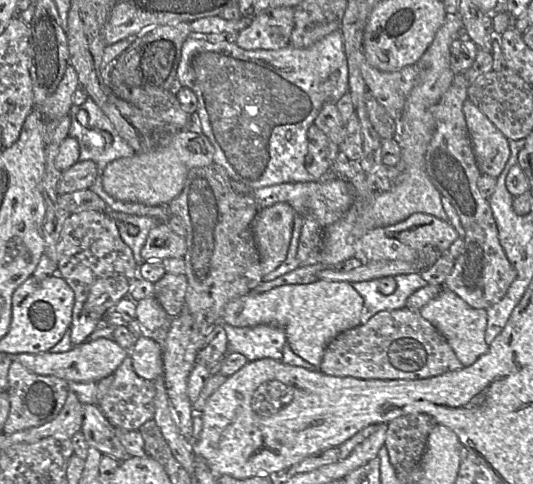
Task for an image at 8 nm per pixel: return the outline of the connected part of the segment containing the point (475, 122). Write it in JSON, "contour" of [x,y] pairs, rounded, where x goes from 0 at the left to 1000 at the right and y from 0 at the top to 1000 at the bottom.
{"contour":[[[882,207],[867,227],[901,355],[932,368],[957,324],[953,287]]]}

